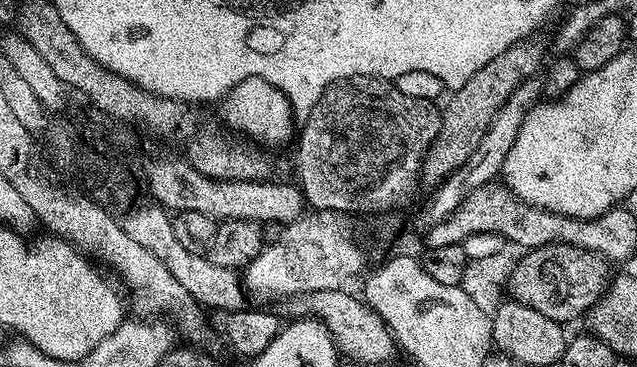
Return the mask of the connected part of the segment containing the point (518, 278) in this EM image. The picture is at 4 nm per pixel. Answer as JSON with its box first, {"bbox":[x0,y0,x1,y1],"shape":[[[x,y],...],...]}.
{"bbox":[505,242,612,324],"shape":[[[554,242],[529,250],[508,276],[505,290],[507,294],[511,293],[508,294],[510,301],[525,304],[525,308],[533,308],[533,312],[541,312],[541,316],[549,316],[554,322],[568,324],[574,318],[582,319],[598,304],[612,277],[612,267],[597,252]]]}

